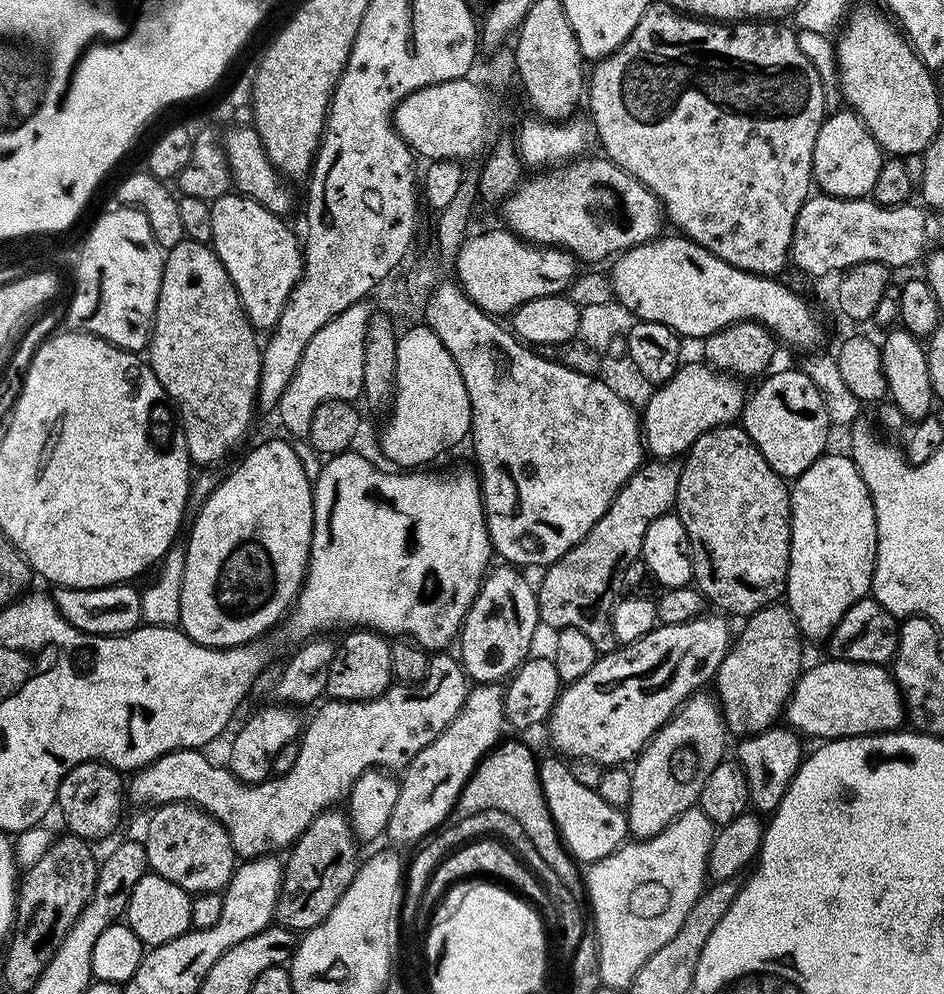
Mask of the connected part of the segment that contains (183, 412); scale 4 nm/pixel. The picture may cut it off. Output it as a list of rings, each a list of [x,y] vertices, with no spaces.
[[[185,238],[181,240],[178,246],[174,246],[167,251],[164,260],[162,286],[158,294],[158,306],[153,320],[152,338],[146,349],[146,356],[154,370],[155,377],[158,378],[158,382],[162,383],[164,392],[167,393],[169,401],[173,404],[179,416],[180,431],[186,438],[188,454],[193,461],[216,460],[219,456],[227,454],[228,444],[232,444],[235,440],[240,440],[244,436],[243,424],[252,416],[252,404],[254,408],[256,388],[260,385],[260,357],[262,352],[259,347],[252,348],[252,332],[254,332],[254,328],[253,325],[248,323],[244,308],[240,305],[240,295],[231,284],[231,280],[222,266],[221,260],[218,259],[214,248]]]

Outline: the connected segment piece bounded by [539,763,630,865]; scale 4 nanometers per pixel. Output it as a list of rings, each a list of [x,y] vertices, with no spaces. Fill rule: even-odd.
[[[541,763],[539,770],[540,785],[552,820],[560,831],[564,847],[577,861],[584,860],[583,863],[589,865],[598,859],[604,859],[629,839],[627,815],[604,801],[597,789],[582,786],[575,778],[572,768],[568,769],[564,764]]]

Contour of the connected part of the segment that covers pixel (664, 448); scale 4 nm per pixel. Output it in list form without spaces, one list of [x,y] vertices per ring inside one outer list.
[[[681,363],[676,373],[653,391],[656,393],[649,398],[644,412],[642,408],[642,436],[653,457],[683,457],[703,432],[733,423],[743,413],[746,392],[740,389],[741,381],[699,363]]]

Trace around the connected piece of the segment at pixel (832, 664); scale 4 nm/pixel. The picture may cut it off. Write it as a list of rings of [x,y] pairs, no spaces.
[[[827,658],[821,664],[816,664],[812,669],[801,675],[796,681],[796,689],[792,691],[792,699],[786,705],[787,723],[797,733],[805,737],[817,736],[817,741],[843,740],[845,736],[866,736],[877,732],[895,732],[906,720],[906,705],[900,695],[900,687],[892,678],[887,667],[878,664],[863,664],[849,660]]]

